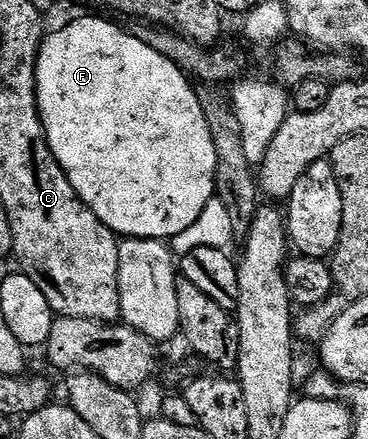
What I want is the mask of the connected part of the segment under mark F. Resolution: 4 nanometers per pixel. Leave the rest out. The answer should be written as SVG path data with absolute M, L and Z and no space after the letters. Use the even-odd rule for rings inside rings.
M75 19L64 25L60 31L46 36L39 46L39 55L35 58L35 96L39 102L39 116L45 129L45 137L53 157L61 165L65 177L73 185L77 197L97 213L110 231L116 236L129 239L158 239L169 241L177 233L185 233L197 217L201 217L201 209L209 205L215 194L215 170L217 169L217 149L213 149L213 137L209 133L209 125L205 121L205 113L201 109L199 92L193 86L192 80L183 74L183 70L173 61L161 57L157 49L149 49L145 41L133 37L130 30L118 27L107 19Z

